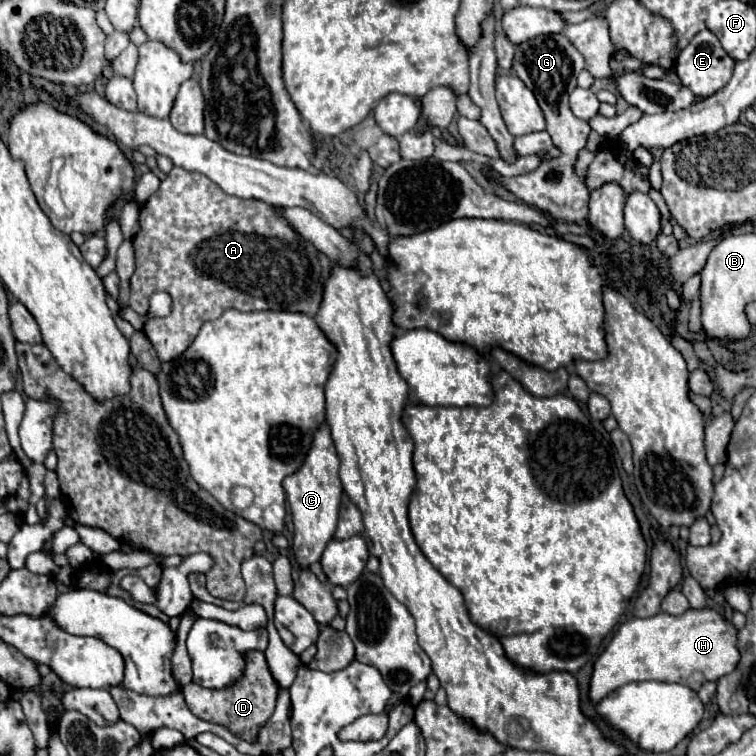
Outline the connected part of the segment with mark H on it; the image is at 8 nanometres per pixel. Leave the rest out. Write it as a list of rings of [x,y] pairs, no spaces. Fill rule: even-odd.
[[[709,607],[689,609],[679,617],[669,613],[657,613],[647,619],[633,617],[617,629],[609,645],[595,661],[589,683],[589,699],[591,703],[597,703],[621,685],[647,679],[679,683],[699,691],[705,681],[717,681],[737,667],[739,651],[735,641],[737,629]]]

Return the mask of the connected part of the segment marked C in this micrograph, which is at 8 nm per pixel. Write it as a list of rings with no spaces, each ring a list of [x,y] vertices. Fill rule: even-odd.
[[[325,421],[317,427],[303,465],[297,469],[297,473],[289,475],[283,481],[283,489],[291,505],[292,520],[295,525],[295,537],[292,540],[295,559],[301,567],[309,567],[311,563],[321,559],[329,539],[333,539],[343,495],[343,487],[339,481],[339,457],[329,433],[329,425]]]

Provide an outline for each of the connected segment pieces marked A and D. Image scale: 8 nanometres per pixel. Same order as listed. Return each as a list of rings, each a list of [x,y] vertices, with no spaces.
[[[173,167],[159,189],[143,203],[139,223],[141,231],[133,239],[137,267],[131,277],[129,305],[139,315],[147,315],[149,297],[155,291],[167,291],[171,295],[171,313],[167,317],[147,317],[143,325],[143,331],[161,361],[179,357],[197,337],[201,325],[221,317],[227,309],[299,311],[311,317],[319,309],[323,283],[331,271],[331,259],[301,239],[287,219],[263,201],[227,195],[217,183],[209,181],[209,177]]]
[[[247,651],[245,653],[245,667],[241,671],[241,677],[225,689],[205,689],[197,683],[189,683],[189,685],[183,687],[185,701],[197,717],[201,717],[209,723],[223,725],[233,735],[237,735],[237,737],[241,737],[249,743],[257,741],[257,733],[261,731],[261,727],[271,717],[271,713],[275,709],[277,691],[279,691],[279,685],[273,679],[273,675],[267,667],[265,655],[261,651]]]

